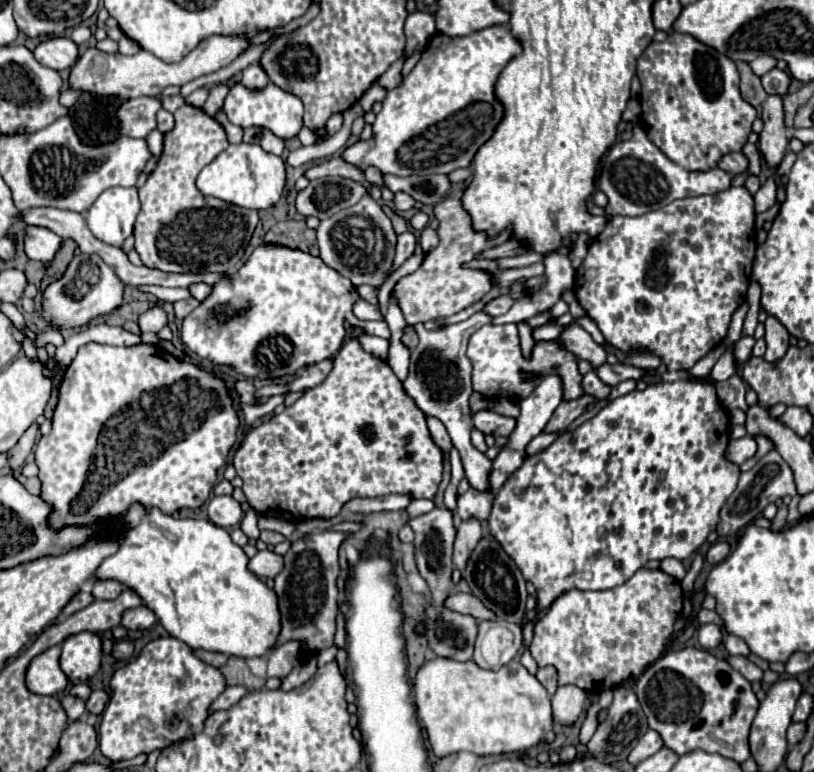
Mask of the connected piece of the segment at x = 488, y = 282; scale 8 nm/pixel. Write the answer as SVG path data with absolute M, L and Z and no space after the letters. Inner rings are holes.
M461 196L439 202L435 206L435 218L439 220L439 244L425 254L423 264L413 274L401 278L393 288L393 294L399 300L399 306L409 326L423 324L441 316L453 316L479 302L493 288L493 276L479 268L465 268L465 264L475 260L477 254L501 246L513 236L513 230L509 228L501 230L495 236L489 236L483 230L475 230L469 212L463 208Z

